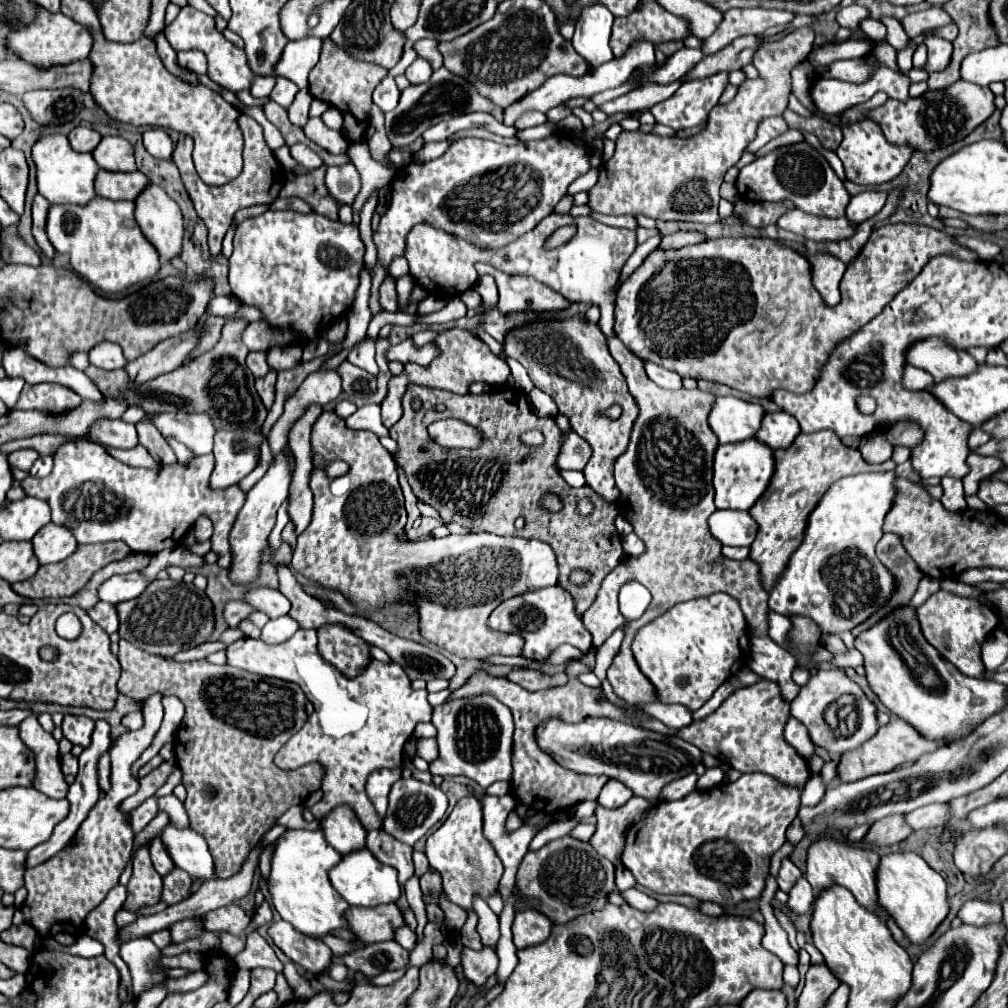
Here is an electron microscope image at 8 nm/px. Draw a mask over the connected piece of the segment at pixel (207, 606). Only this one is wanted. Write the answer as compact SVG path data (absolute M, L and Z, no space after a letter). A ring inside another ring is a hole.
M152 581L148 589L126 603L116 605L120 615L120 637L138 645L142 651L160 655L160 657L174 657L180 651L198 647L208 641L214 631L214 605L208 595L196 593L196 589L186 585L184 581Z

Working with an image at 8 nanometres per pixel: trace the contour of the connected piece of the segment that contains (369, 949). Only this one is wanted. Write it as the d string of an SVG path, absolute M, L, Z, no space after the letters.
M384 941L366 945L362 949L356 949L342 957L344 965L356 973L360 971L366 977L374 977L382 971L402 969L408 965L408 951L402 949L396 941Z

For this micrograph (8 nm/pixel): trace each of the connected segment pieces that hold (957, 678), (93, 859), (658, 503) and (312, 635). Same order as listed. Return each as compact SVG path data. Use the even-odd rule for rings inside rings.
M904 605L882 617L876 625L862 631L854 639L856 649L864 655L864 669L866 669L866 681L870 689L878 695L878 699L900 719L908 721L918 733L922 733L926 739L944 739L946 743L952 743L960 737L966 737L978 723L982 723L986 717L1000 713L1006 709L1006 685L1000 685L992 679L978 679L978 677L966 677L950 661L946 661L922 635L920 621L916 617L916 609L912 605Z
M154 695L144 701L144 727L138 731L128 731L120 735L110 749L110 783L112 789L100 799L86 821L76 831L74 845L62 849L52 859L44 861L42 865L36 865L26 871L26 889L28 897L22 903L20 911L24 913L24 921L36 929L36 933L42 939L50 939L54 933L70 931L72 927L82 929L88 913L96 909L108 891L118 885L118 879L128 863L134 831L130 827L130 813L120 811L120 803L134 795L138 791L138 781L130 775L132 763L150 747L154 735L160 729L164 711L162 703L158 699L160 695Z
M608 337L608 351L620 365L628 391L640 409L634 421L630 445L616 459L614 478L622 493L616 501L618 509L632 523L634 533L646 545L646 551L640 557L622 559L620 565L604 577L594 605L590 605L582 619L592 635L594 647L600 647L619 624L624 625L624 641L608 669L608 681L618 697L634 705L656 701L652 683L642 675L630 651L630 643L640 627L666 613L676 603L724 591L738 599L748 625L758 637L764 637L768 635L768 591L762 585L758 563L752 559L730 561L722 557L722 545L708 531L706 521L710 513L716 511L712 463L718 441L708 425L714 395L700 389L668 391L654 385L644 371L642 359L630 353L618 337ZM628 581L638 581L652 593L652 605L640 619L634 621L625 621L617 605L620 588Z
M298 629L288 641L280 643L280 645L266 645L258 639L240 639L232 645L228 645L226 655L228 655L228 665L234 665L238 669L246 669L258 675L266 675L266 677L278 677L278 679L286 679L292 683L298 683L302 687L302 691L306 693L308 701L314 705L314 713L308 717L306 725L300 729L300 733L296 733L276 755L276 765L280 769L298 769L304 763L316 761L322 767L326 767L326 775L322 781L322 799L320 803L316 803L314 807L310 807L310 811L314 813L314 817L324 817L330 809L334 809L336 805L348 803L354 813L358 815L362 827L366 831L372 831L382 826L380 817L374 809L374 805L370 803L370 799L366 797L366 779L374 769L398 769L398 765L402 765L402 747L404 743L412 737L414 729L418 723L426 723L432 717L432 705L428 703L426 695L428 691L416 691L410 687L410 679L406 675L406 671L402 669L402 665L390 661L388 665L384 665L382 661L374 659L370 661L370 665L366 665L364 673L360 673L358 677L344 677L334 665L330 665L328 661L324 661L318 653L318 637L316 637L316 629Z

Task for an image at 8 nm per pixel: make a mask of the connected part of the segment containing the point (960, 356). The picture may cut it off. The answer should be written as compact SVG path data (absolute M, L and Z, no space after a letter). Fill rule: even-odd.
M942 337L916 341L906 355L906 363L928 371L934 379L944 381L946 377L962 377L976 371L978 363L964 349L950 349Z

